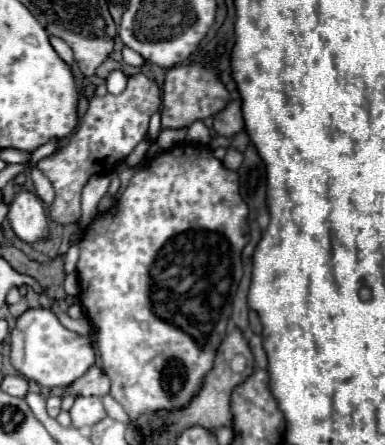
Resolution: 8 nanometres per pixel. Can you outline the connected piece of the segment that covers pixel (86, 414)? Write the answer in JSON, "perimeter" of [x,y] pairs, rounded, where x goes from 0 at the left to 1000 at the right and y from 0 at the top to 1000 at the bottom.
{"perimeter":[[[208,890],[182,917],[182,935],[192,962],[234,962],[255,953],[265,939],[275,939],[275,921],[255,890],[223,890],[223,894]]]}

